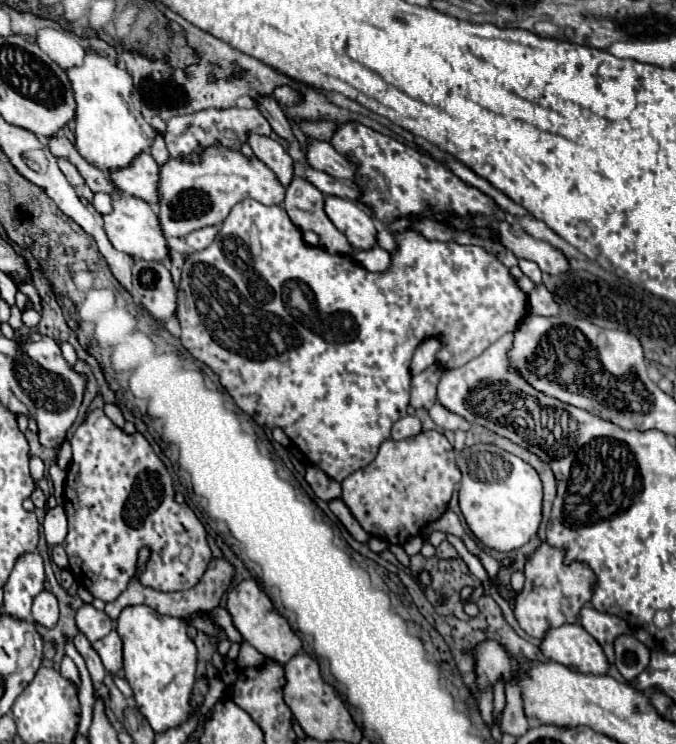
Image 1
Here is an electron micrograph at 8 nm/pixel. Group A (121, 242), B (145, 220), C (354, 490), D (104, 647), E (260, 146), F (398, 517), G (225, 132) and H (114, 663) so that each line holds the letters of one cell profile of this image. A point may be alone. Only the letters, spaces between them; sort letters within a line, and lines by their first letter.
A B
C F
D H
E
G

